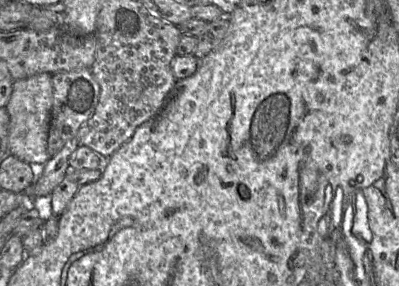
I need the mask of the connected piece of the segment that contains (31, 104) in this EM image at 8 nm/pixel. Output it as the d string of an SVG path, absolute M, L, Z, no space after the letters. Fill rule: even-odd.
M43 72L14 80L12 93L5 106L9 115L8 152L18 159L42 167L51 157L47 140L52 110L52 74Z

